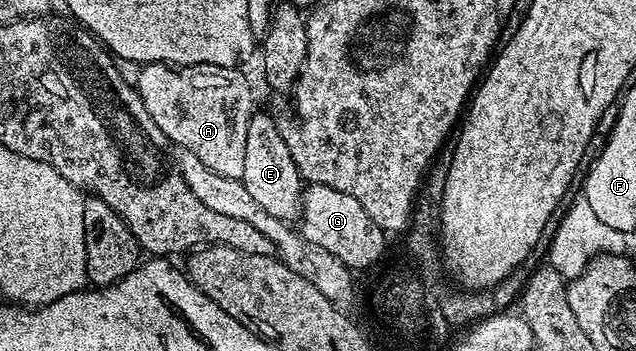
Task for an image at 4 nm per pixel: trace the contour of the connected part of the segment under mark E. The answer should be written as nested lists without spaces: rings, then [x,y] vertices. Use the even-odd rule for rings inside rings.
[[[268,118],[265,122],[253,120],[250,128],[246,128],[246,156],[240,181],[246,184],[250,196],[254,196],[254,201],[262,204],[270,216],[292,220],[299,215],[302,179],[294,164],[294,156],[290,156],[290,148],[286,148],[277,119]]]

